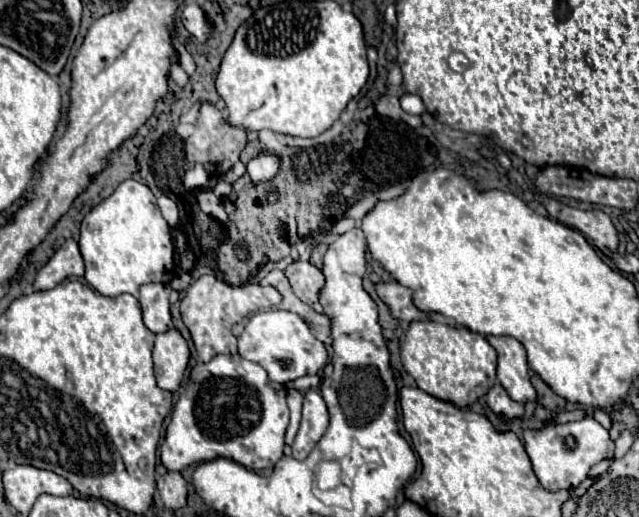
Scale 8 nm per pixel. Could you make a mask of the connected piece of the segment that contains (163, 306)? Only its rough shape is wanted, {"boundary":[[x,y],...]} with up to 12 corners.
{"boundary":[[168,283],[139,289],[143,321],[153,333],[171,325]]}

